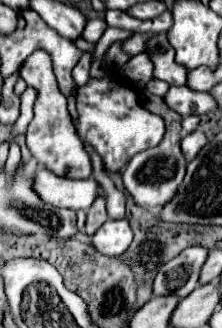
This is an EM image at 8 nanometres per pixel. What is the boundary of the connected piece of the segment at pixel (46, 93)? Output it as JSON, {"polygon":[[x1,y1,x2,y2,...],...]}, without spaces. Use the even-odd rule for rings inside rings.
{"polygon":[[34,51,24,61,20,75,30,87,38,91,38,99,34,105,34,119,30,121,26,129,26,147,30,149,32,157,38,161,38,165,46,167,58,177,88,179,92,175,92,163,72,125,72,119,68,113,68,101,66,101,66,95,58,89,58,83,52,71,52,59,48,57,48,53]]}

